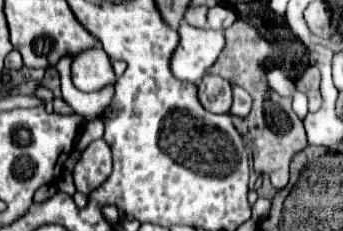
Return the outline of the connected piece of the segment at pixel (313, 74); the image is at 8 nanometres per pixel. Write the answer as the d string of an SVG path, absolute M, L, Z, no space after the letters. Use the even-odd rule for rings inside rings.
M310 65L310 67L302 73L302 77L296 81L296 87L298 87L302 93L306 93L308 97L311 112L316 112L322 105L322 96L319 90L320 81L320 71L318 71L318 67L314 67L314 65Z

